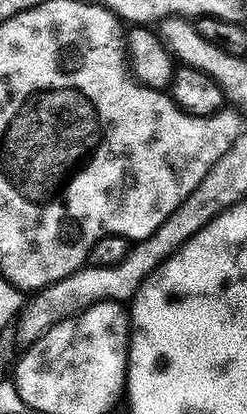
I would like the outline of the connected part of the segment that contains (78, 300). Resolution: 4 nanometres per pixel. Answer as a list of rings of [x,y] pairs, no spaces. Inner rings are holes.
[[[156,233],[148,239],[137,242],[131,248],[129,257],[118,266],[91,267],[88,265],[78,270],[72,277],[46,287],[45,290],[33,296],[34,301],[31,304],[29,302],[23,308],[16,325],[19,341],[22,342],[22,345],[32,344],[38,339],[42,339],[56,324],[82,314],[97,303],[131,302],[147,277],[167,260],[168,258],[164,256],[164,245]]]

